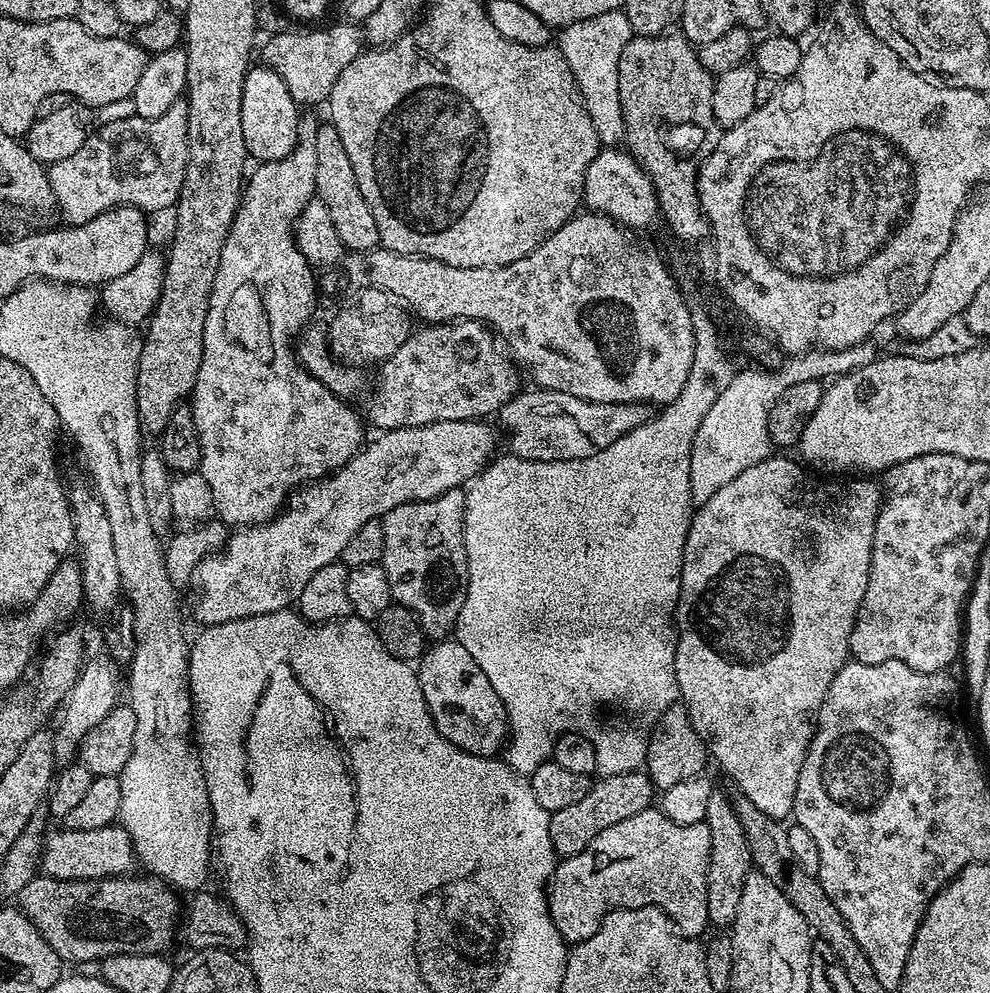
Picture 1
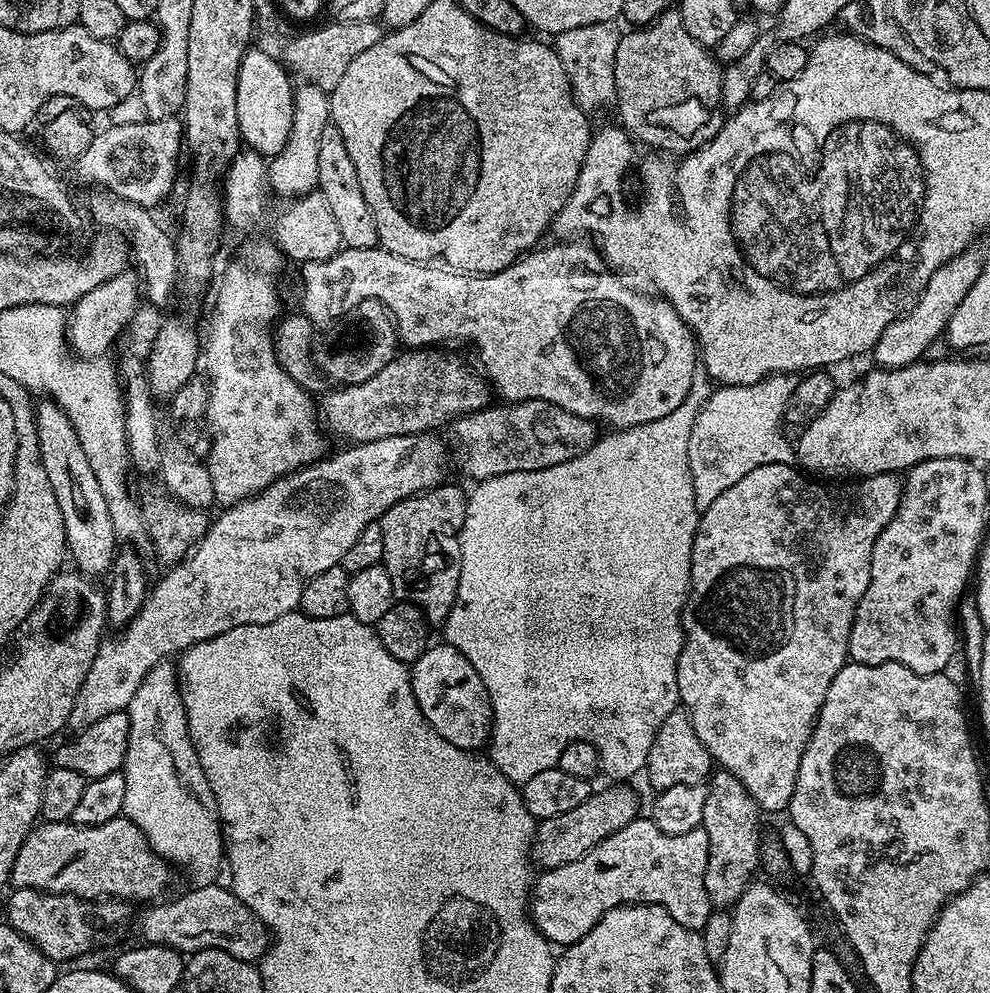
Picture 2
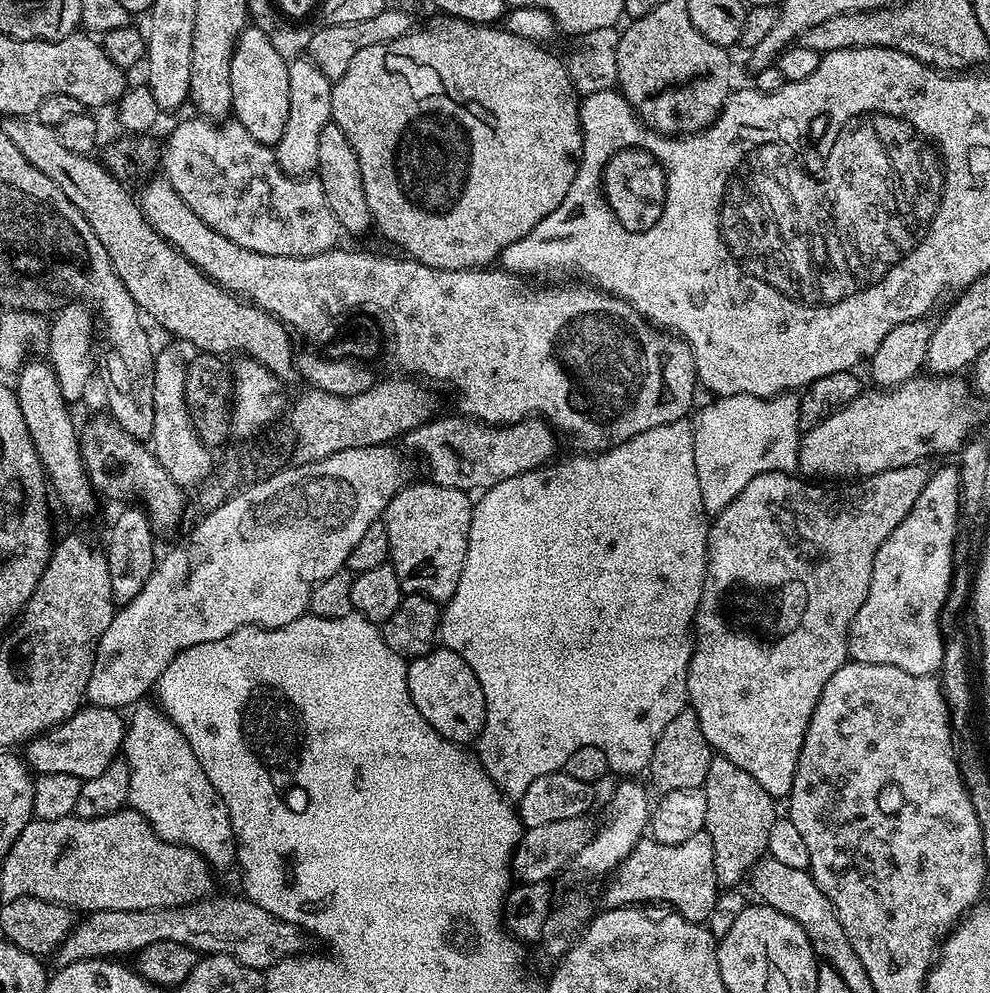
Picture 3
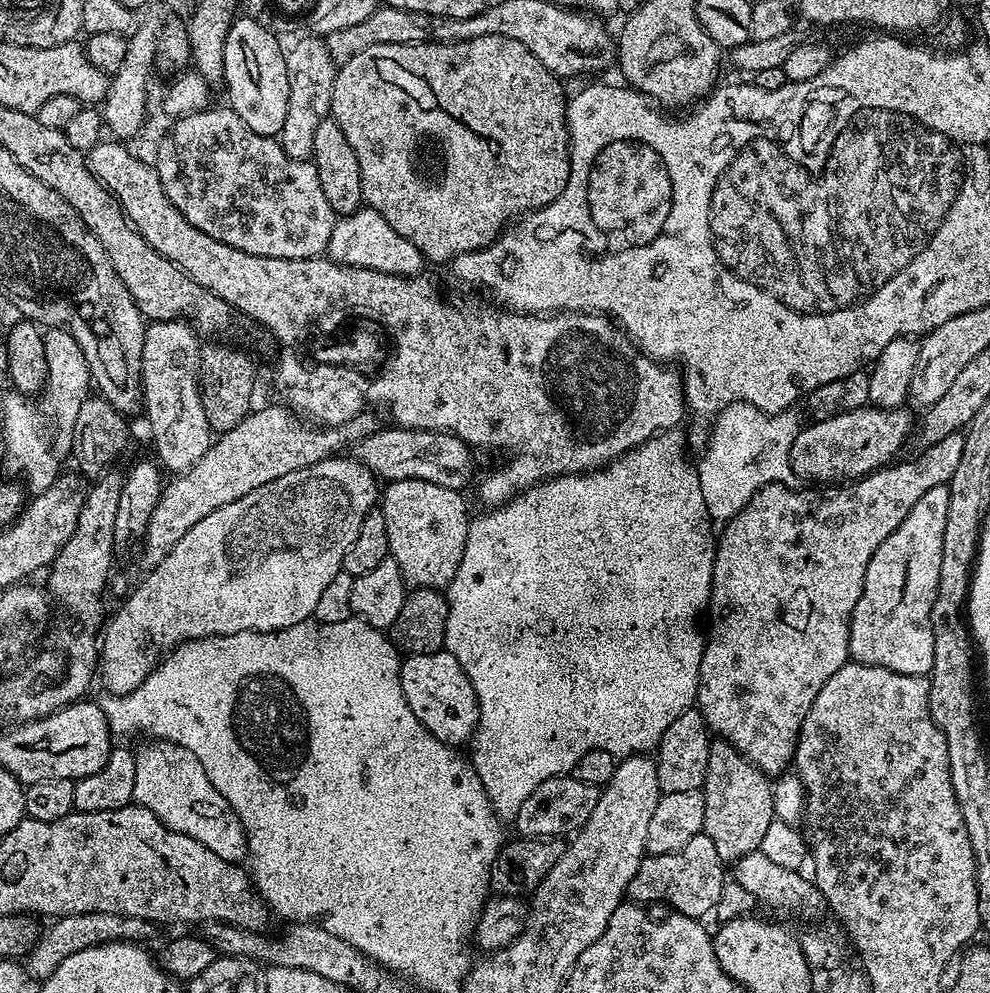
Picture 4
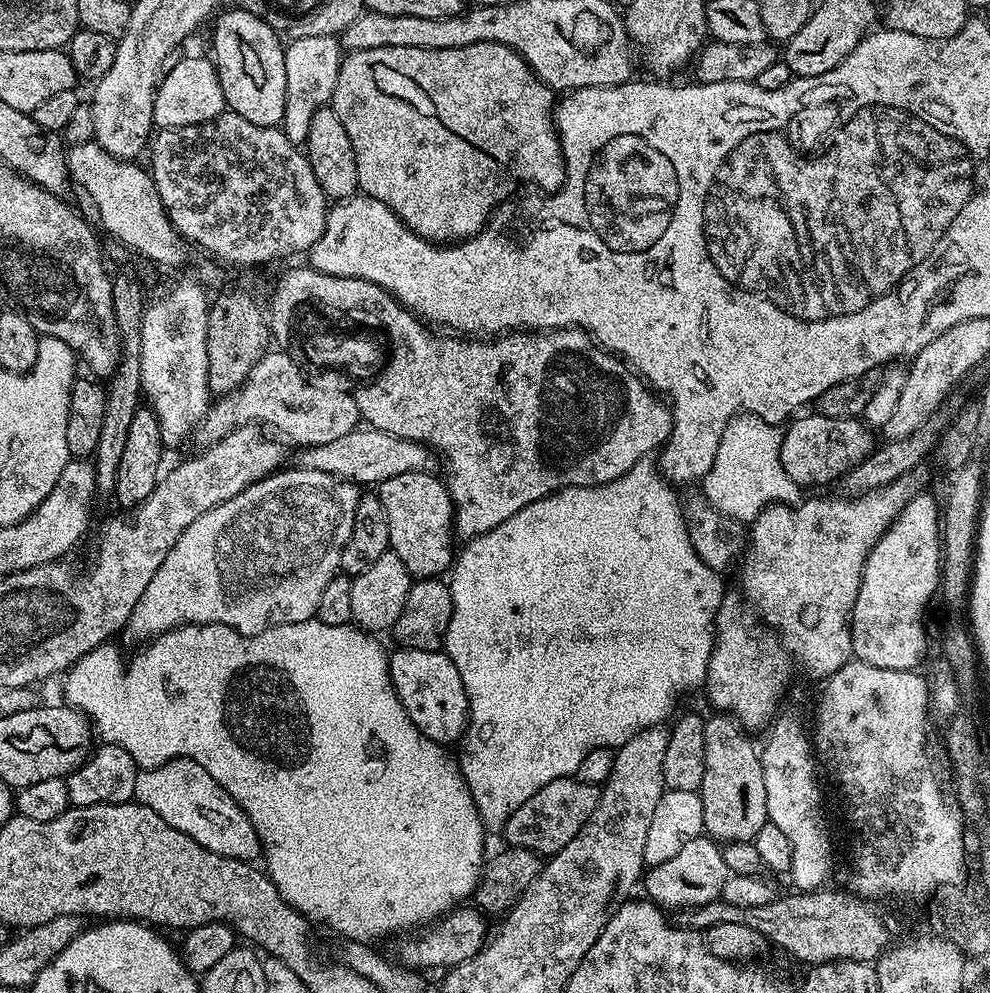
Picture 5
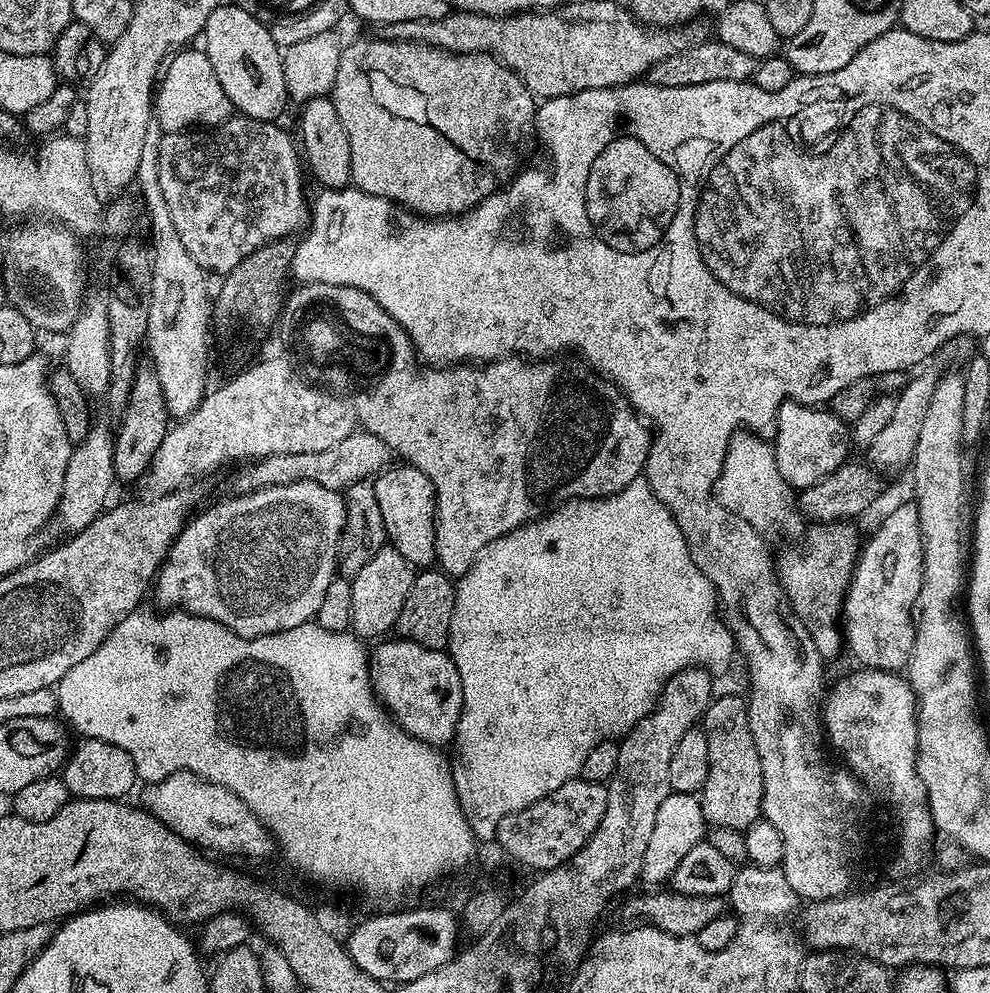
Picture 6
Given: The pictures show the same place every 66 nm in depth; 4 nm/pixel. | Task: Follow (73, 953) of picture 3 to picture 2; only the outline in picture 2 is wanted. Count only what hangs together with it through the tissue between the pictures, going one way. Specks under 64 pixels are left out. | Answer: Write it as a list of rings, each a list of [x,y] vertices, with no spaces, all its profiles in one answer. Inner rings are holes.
[[[222,885],[192,886],[177,900],[165,899],[145,907],[148,909],[140,916],[139,939],[146,944],[165,944],[185,954],[217,948],[239,960],[259,962],[268,952],[270,930],[232,893],[231,887]]]

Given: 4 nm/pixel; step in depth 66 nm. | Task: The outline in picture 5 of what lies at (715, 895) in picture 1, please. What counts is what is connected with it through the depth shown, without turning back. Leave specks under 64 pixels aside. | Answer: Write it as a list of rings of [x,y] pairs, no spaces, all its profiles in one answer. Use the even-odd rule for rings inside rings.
[[[712,714],[704,721],[706,770],[702,774],[700,797],[704,832],[724,844],[755,841],[758,830],[769,823],[766,810],[766,778],[758,744],[751,740],[735,716]]]

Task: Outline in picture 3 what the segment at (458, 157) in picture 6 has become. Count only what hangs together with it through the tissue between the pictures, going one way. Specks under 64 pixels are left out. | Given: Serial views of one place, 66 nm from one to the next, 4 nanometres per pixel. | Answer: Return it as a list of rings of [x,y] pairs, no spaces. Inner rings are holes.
[[[436,14],[433,15],[433,17],[433,20],[428,24],[428,28],[417,27],[415,30],[408,32],[405,36],[398,38],[394,42],[379,44],[378,46],[366,46],[366,50],[354,54],[354,59],[351,60],[346,74],[342,74],[342,78],[335,80],[332,85],[331,123],[339,126],[342,130],[342,134],[346,134],[350,146],[358,158],[358,166],[362,170],[362,190],[366,190],[366,206],[370,206],[370,214],[372,215],[372,223],[375,231],[380,231],[390,243],[397,244],[397,246],[404,251],[401,253],[407,254],[415,263],[425,264],[431,268],[484,270],[489,266],[495,265],[497,261],[499,261],[506,246],[518,242],[518,238],[522,238],[528,234],[530,230],[534,230],[534,226],[538,226],[538,222],[542,222],[542,218],[546,218],[546,214],[558,210],[558,206],[562,206],[562,198],[566,198],[566,194],[570,194],[570,186],[574,186],[574,174],[580,165],[580,157],[584,155],[584,135],[580,129],[580,100],[578,99],[578,93],[569,76],[567,63],[565,63],[563,59],[560,61],[554,53],[547,52],[547,50],[544,49],[547,47],[545,47],[543,43],[522,38],[518,34],[508,31],[507,27],[504,26],[471,24],[465,20],[459,20],[453,16],[445,16],[443,14]]]

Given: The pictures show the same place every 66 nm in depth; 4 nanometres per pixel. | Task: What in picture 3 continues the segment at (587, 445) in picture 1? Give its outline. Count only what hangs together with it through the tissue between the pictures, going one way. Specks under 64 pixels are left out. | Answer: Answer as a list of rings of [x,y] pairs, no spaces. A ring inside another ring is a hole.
[[[437,415],[435,418],[427,420],[425,424],[420,424],[414,430],[410,430],[402,438],[402,444],[405,444],[414,455],[424,459],[424,464],[428,467],[427,479],[433,484],[450,486],[454,490],[472,494],[475,493],[475,488],[487,490],[498,482],[506,482],[506,478],[514,478],[523,472],[533,472],[535,468],[545,467],[555,457],[552,455],[556,452],[558,436],[547,420],[529,418],[519,420],[516,424],[493,426],[481,424],[479,420],[467,416],[451,415]]]

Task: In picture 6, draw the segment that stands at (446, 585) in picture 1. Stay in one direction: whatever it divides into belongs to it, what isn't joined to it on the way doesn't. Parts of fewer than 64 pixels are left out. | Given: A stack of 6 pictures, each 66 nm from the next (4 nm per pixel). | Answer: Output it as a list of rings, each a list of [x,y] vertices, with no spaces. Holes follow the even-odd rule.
[[[396,462],[379,473],[372,480],[372,485],[378,498],[378,506],[382,510],[382,522],[386,522],[388,544],[398,550],[398,554],[402,554],[402,558],[406,558],[413,569],[427,569],[436,559],[436,491],[430,478],[426,478],[426,474],[422,474],[422,470],[412,464]]]

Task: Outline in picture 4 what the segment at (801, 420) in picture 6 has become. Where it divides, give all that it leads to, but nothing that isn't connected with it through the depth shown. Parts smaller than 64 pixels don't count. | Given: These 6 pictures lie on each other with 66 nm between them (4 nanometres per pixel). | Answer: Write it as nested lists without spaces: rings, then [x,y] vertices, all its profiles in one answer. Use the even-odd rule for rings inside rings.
[[[865,406],[801,427],[790,450],[793,472],[801,481],[832,486],[837,482],[855,482],[870,472],[891,465],[901,455],[904,443],[914,432],[914,420],[907,407],[873,408]]]

